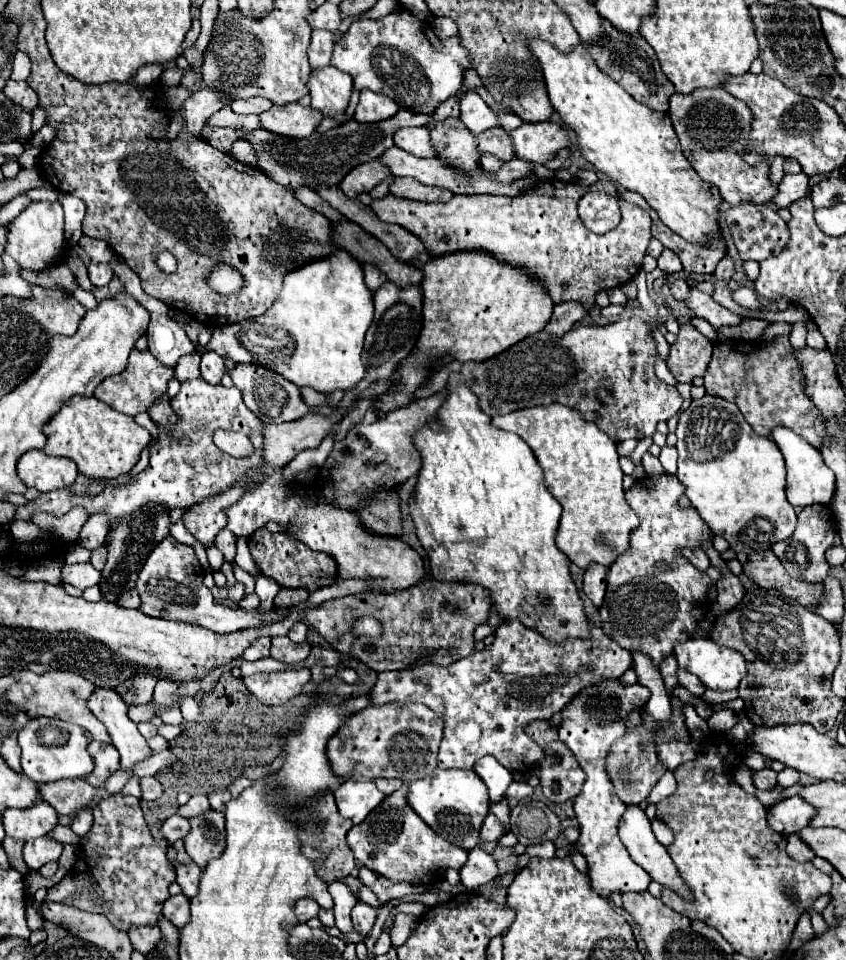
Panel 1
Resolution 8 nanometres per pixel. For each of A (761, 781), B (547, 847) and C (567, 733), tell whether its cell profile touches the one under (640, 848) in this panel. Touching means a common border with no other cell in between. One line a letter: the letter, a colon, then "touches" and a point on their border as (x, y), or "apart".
A: apart
B: apart
C: touches (627, 849)

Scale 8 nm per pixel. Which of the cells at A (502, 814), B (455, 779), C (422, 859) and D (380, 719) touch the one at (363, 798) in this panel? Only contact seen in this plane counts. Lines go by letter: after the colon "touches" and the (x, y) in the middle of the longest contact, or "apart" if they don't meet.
A: apart
B: apart
C: touches (370, 811)
D: touches (359, 779)

